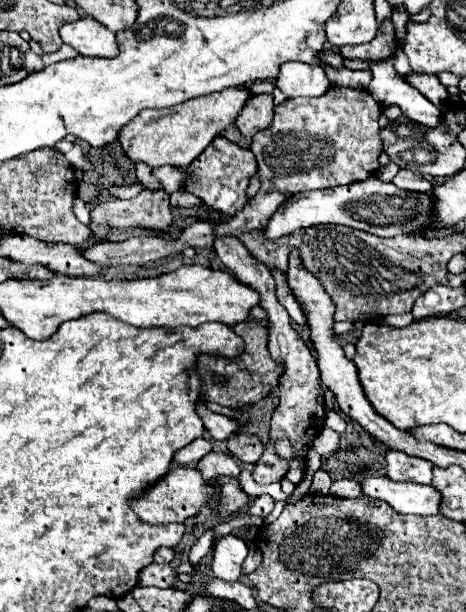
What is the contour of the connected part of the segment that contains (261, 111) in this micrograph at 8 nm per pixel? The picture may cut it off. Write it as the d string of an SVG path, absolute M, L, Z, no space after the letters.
M256 94L248 98L248 104L240 110L240 116L236 116L234 126L240 130L242 136L252 138L258 130L268 128L274 118L274 104L272 94Z

